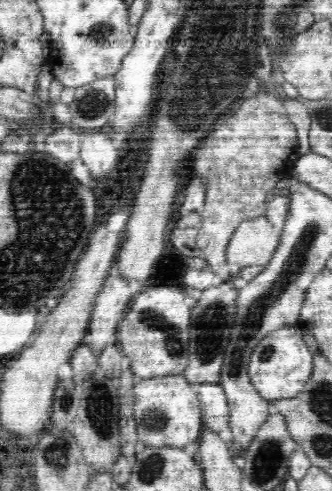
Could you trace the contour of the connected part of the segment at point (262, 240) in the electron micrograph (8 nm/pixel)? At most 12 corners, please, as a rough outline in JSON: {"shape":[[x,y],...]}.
{"shape":[[262,217],[233,232],[225,255],[235,271],[267,266],[282,229]]}

